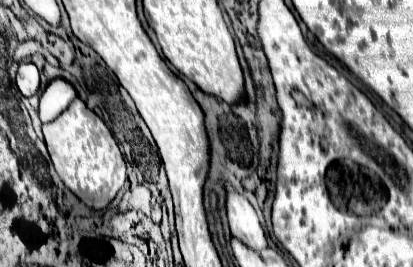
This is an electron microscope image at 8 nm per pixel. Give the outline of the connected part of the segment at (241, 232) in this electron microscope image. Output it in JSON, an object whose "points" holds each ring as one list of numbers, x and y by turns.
{"points":[[226,184,226,190,228,190,226,210,228,210,228,224,232,236,248,244,248,248,252,250,268,248,264,228,260,226,258,214,252,208,252,204,244,196,240,196,230,184]]}

